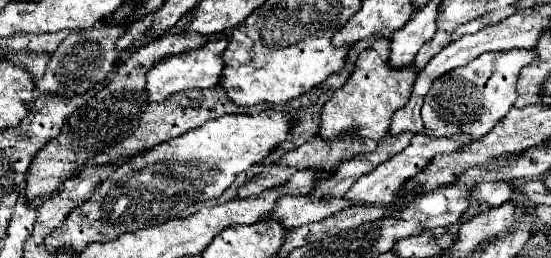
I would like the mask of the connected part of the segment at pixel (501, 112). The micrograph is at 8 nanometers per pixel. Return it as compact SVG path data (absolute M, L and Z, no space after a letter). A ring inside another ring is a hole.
M515 49L503 53L483 53L465 67L457 67L451 73L435 79L423 109L421 117L425 123L427 137L451 137L455 133L467 133L473 139L487 135L515 105L517 91L515 83L521 67L529 65L535 57L535 49Z

